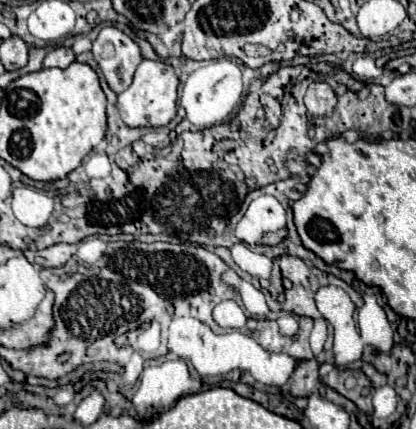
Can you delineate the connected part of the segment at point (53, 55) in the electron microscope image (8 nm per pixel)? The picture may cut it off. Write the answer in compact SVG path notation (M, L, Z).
M56 47L56 49L52 49L46 55L44 67L60 67L60 69L66 69L72 61L74 61L74 51L70 47Z

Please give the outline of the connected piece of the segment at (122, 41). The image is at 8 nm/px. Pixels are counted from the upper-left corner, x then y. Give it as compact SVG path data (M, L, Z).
M106 25L98 33L92 55L108 83L108 87L118 95L130 87L136 67L142 61L140 47L120 29Z

